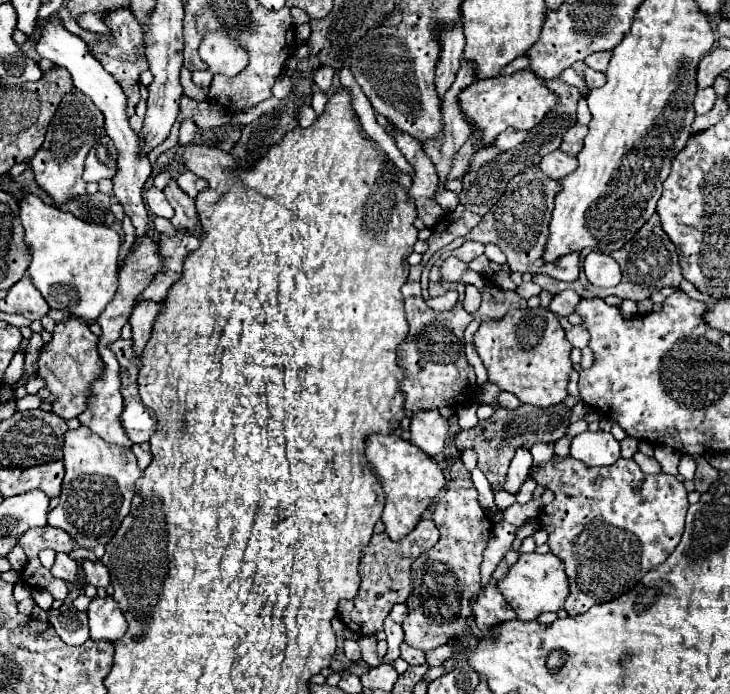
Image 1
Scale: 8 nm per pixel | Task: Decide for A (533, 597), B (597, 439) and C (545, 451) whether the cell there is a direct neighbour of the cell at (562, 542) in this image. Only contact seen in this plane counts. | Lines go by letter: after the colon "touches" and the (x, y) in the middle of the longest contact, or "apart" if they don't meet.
A: touches (565, 575)
B: touches (592, 466)
C: touches (541, 464)

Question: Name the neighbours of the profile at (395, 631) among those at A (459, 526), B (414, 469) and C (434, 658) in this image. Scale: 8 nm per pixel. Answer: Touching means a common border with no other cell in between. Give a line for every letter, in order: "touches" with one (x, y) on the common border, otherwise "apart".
A: touches (402, 631)
B: apart
C: apart

